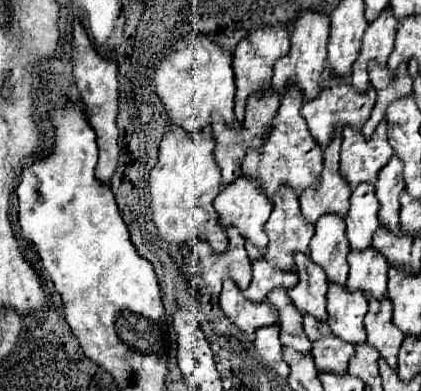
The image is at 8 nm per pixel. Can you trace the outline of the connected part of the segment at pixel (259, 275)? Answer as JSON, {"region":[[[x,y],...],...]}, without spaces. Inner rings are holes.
{"region":[[[247,243],[247,251],[249,251],[249,257],[253,263],[253,281],[245,289],[245,297],[249,301],[263,301],[275,285],[283,285],[285,289],[291,289],[295,285],[295,281],[297,281],[295,271],[285,271],[285,269],[269,265],[265,261],[263,253],[249,243]]]}

